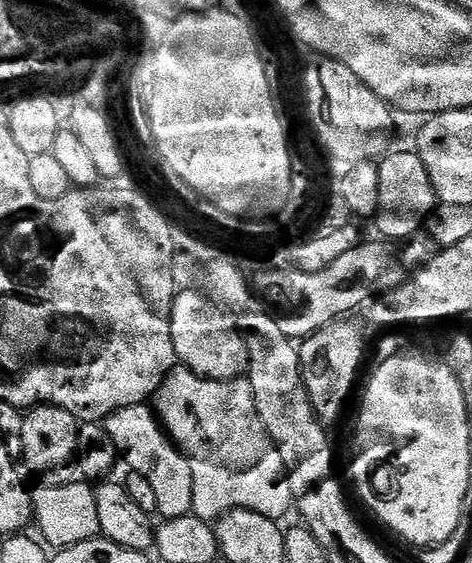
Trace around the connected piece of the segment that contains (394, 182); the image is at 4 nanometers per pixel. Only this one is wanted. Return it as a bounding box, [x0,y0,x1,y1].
[375,151,437,243]

